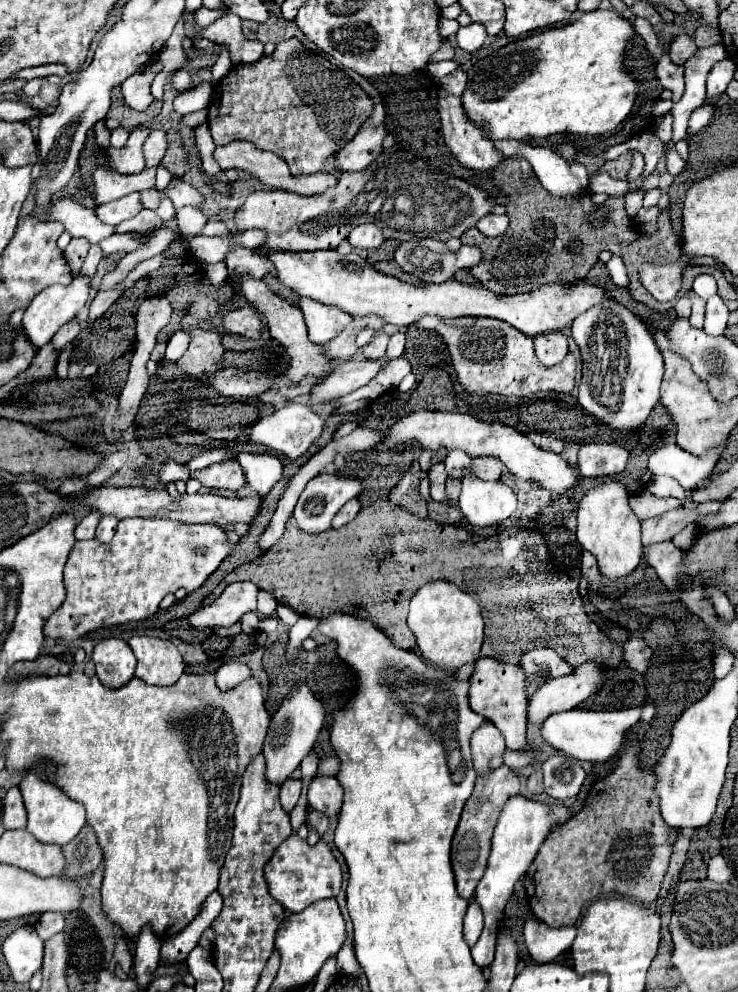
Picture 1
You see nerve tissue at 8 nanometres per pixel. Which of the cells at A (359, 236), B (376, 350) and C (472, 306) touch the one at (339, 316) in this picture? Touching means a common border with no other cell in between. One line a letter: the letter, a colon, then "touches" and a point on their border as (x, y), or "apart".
A: apart
B: apart
C: touches (327, 304)

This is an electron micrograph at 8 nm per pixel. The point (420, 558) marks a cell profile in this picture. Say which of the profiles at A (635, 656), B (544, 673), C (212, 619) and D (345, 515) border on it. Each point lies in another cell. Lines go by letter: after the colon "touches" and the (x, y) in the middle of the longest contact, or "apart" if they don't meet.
A: touches (622, 653)
B: touches (558, 655)
C: touches (242, 581)
D: touches (349, 521)

